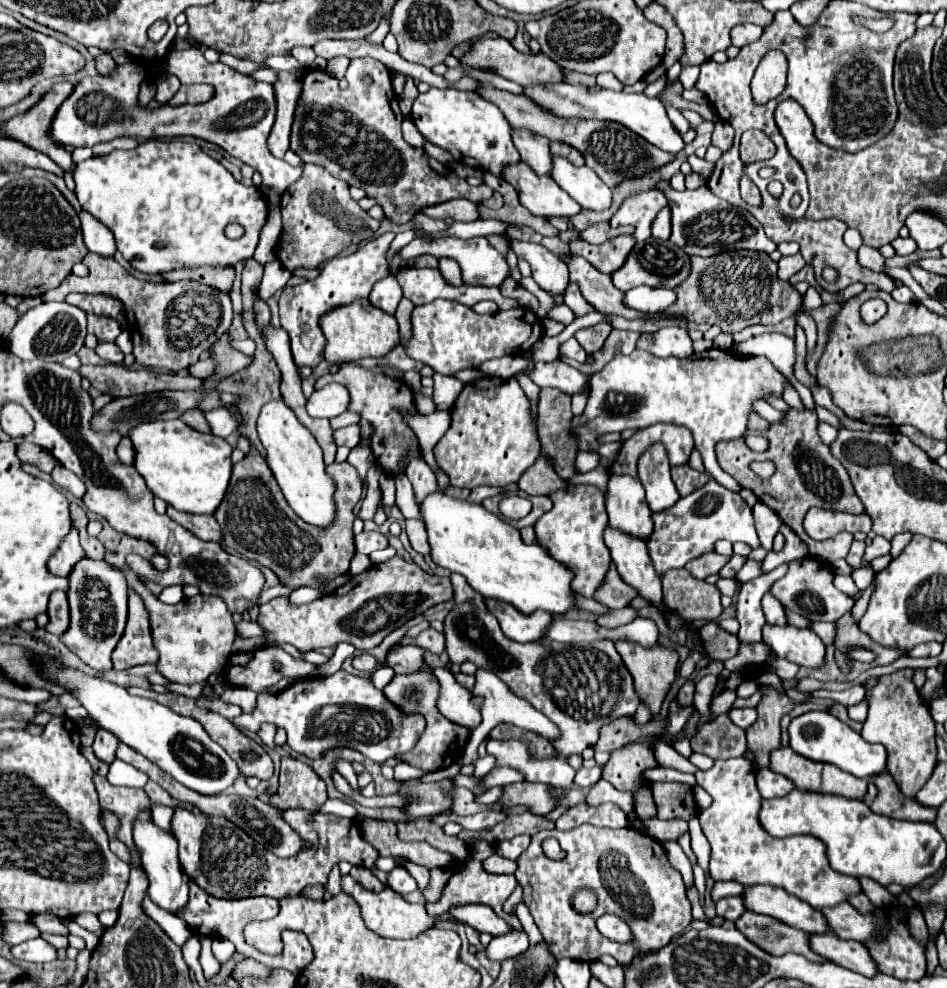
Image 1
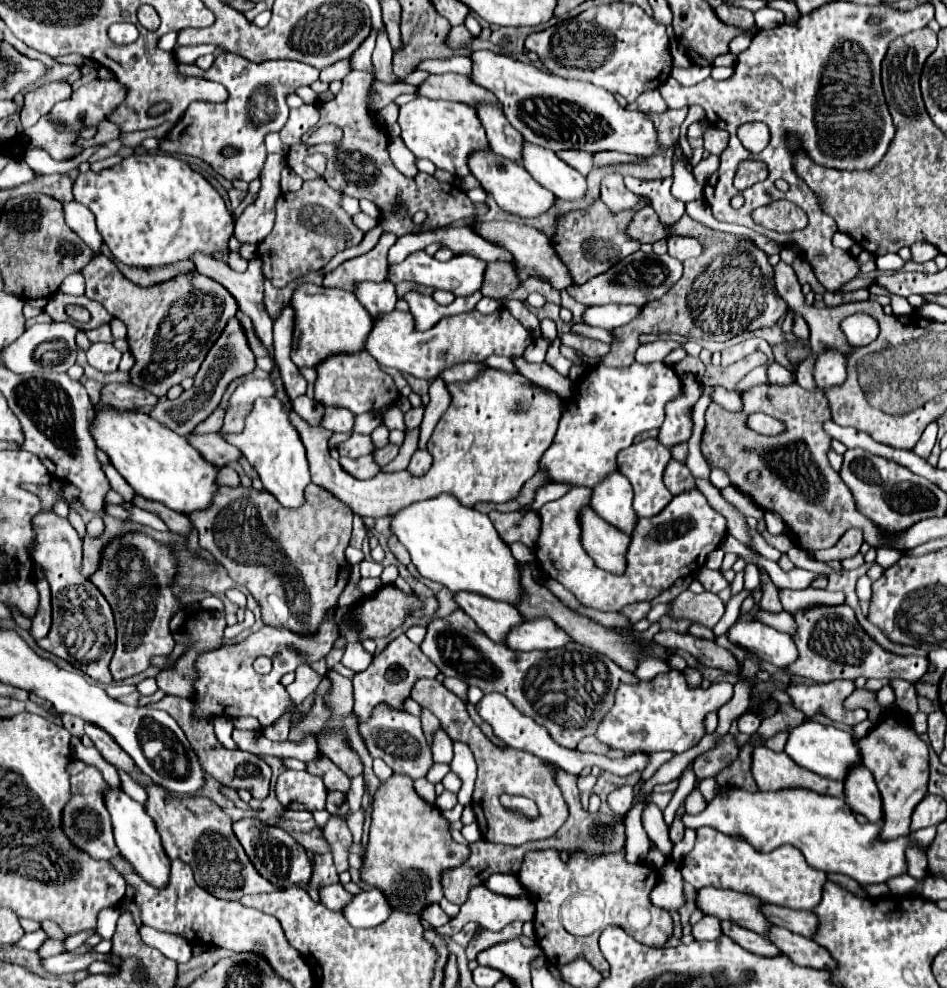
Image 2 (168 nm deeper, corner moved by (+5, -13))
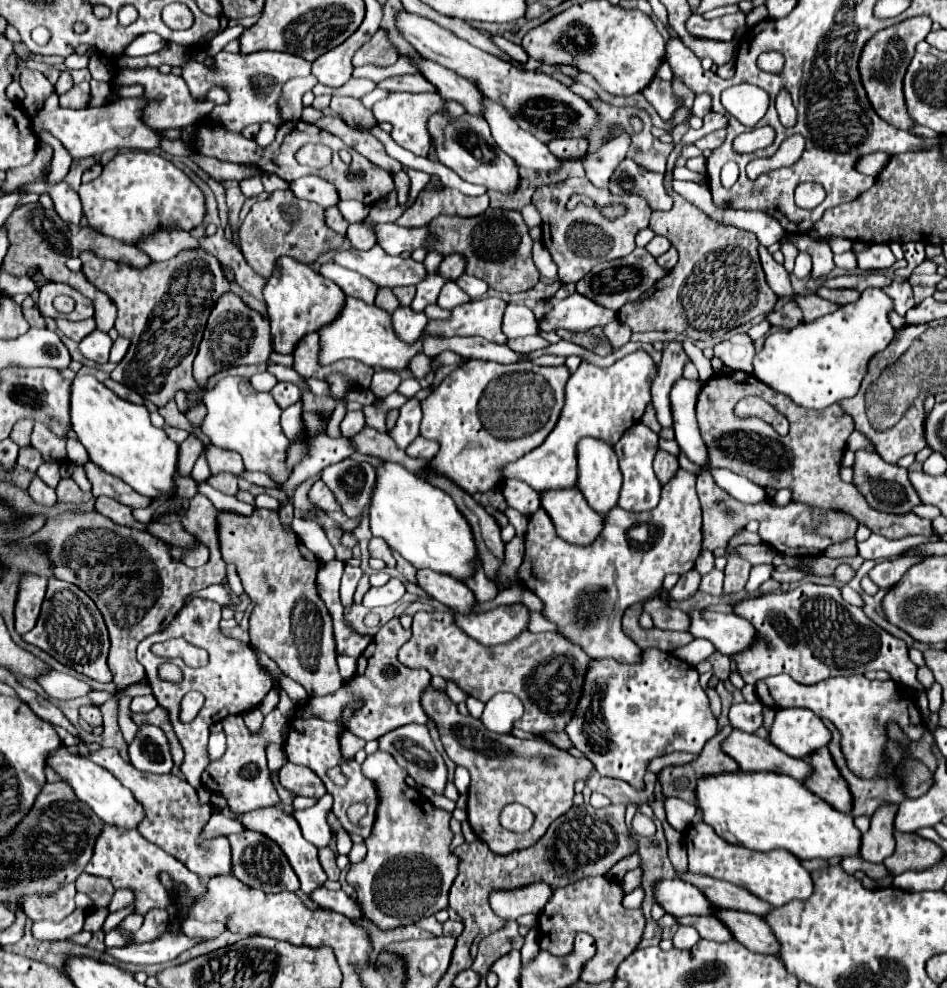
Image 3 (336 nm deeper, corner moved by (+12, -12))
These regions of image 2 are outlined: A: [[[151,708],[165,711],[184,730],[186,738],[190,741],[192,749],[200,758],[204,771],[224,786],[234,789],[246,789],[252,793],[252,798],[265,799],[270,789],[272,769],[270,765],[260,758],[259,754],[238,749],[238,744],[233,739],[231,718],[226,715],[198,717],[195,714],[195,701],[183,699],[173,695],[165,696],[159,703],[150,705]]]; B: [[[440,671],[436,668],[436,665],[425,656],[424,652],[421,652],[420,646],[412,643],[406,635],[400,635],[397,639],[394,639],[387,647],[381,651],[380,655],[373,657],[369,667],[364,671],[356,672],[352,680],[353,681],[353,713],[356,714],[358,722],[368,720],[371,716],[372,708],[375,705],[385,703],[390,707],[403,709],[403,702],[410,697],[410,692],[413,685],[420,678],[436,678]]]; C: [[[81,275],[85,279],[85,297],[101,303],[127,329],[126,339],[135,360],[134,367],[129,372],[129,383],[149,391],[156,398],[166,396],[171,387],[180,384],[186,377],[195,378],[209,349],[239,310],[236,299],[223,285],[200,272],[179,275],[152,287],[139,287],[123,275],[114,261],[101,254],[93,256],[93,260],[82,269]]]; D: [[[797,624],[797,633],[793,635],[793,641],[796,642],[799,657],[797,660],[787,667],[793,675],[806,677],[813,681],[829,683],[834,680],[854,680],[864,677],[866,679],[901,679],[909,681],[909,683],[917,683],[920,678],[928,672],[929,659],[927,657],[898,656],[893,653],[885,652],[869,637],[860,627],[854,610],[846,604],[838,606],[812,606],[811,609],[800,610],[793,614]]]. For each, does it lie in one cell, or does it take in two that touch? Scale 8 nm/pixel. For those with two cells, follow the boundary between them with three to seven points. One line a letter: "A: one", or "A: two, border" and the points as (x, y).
A: two, border (214, 717), (212, 725), (215, 737), (227, 748), (237, 748)
B: one
C: one
D: one

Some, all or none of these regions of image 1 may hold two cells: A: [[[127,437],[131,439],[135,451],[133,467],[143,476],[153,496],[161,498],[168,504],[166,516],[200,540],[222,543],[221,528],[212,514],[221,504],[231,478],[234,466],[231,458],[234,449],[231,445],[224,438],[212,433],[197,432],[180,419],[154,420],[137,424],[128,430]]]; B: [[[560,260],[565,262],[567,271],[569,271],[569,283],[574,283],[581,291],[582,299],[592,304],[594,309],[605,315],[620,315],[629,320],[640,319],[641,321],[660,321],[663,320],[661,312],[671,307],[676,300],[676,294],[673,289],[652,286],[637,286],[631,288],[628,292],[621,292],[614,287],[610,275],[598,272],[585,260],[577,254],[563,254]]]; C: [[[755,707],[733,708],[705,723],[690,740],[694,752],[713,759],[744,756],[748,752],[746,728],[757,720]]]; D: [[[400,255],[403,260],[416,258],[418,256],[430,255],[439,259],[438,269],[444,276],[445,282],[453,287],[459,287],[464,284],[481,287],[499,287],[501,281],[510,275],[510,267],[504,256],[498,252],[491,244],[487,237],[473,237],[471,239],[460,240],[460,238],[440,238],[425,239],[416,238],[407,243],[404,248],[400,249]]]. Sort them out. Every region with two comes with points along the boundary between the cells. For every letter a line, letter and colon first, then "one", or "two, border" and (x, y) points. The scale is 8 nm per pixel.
A: two, border (168, 505), (171, 504), (177, 509), (189, 513), (211, 514)
B: two, border (624, 293), (621, 297), (621, 302), (627, 308), (631, 307), (639, 312), (660, 313)
C: two, border (729, 711), (729, 718), (745, 729)
D: two, border (439, 259), (450, 258), (457, 265), (464, 283)

